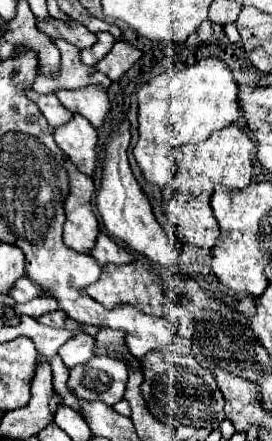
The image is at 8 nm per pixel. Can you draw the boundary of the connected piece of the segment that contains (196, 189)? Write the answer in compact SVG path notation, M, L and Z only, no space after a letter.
M230 124L222 130L218 130L216 134L212 134L208 140L200 142L200 144L184 144L180 148L174 150L174 158L176 158L176 176L166 184L164 188L164 208L168 218L178 226L178 232L194 246L202 246L202 248L212 248L216 238L218 238L218 224L214 220L212 208L210 208L210 196L214 192L216 184L224 184L226 188L246 188L250 184L252 178L252 158L254 158L254 142L252 138L238 126L238 124Z

